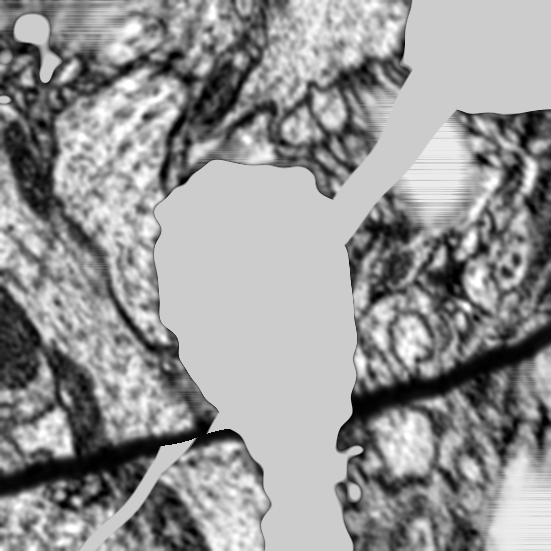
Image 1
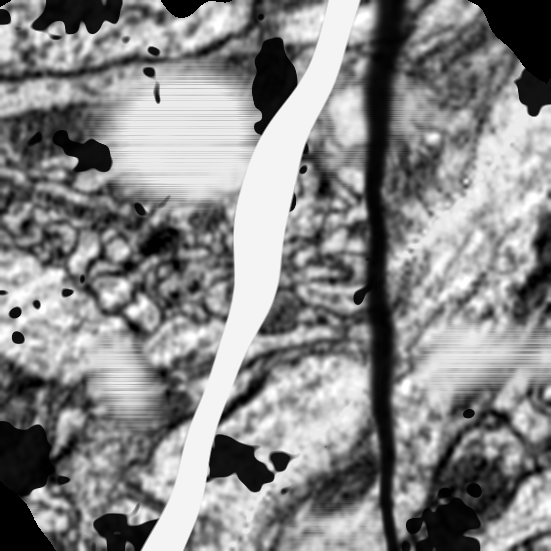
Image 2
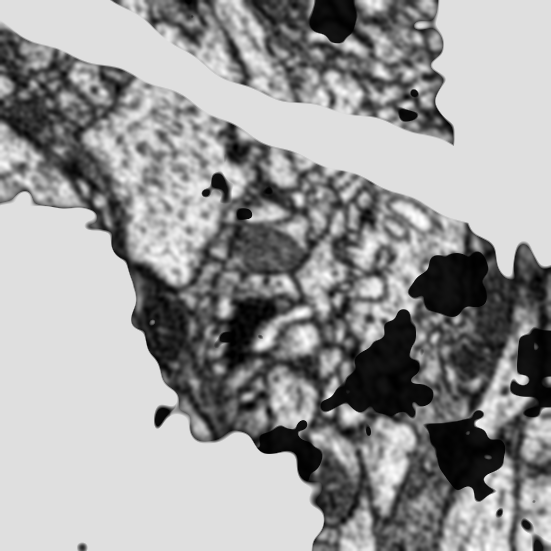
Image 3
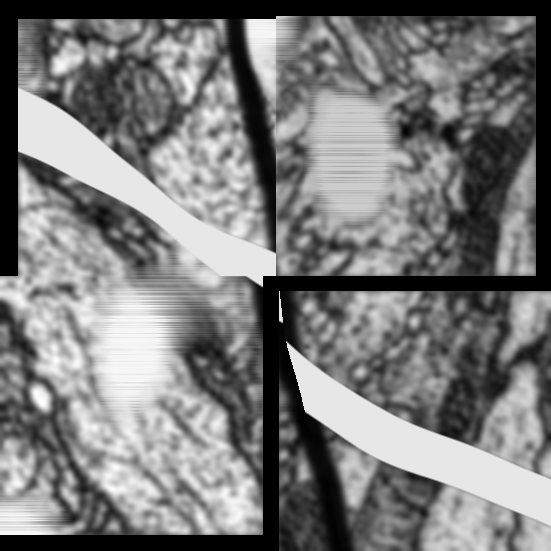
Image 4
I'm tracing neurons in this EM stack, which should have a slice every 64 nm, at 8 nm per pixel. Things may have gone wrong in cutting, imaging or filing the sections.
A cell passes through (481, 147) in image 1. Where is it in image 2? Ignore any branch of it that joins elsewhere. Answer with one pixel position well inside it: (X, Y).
(40, 216)

